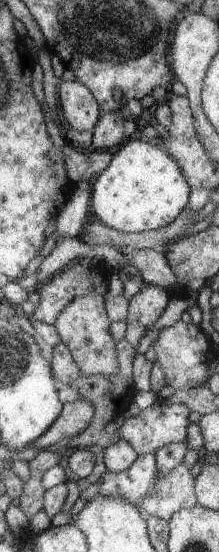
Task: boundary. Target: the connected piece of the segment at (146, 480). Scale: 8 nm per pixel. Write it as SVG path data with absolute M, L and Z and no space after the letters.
M140 455L127 471L120 473L107 471L102 475L99 493L118 495L139 506L140 502L153 490L157 472L155 456Z

